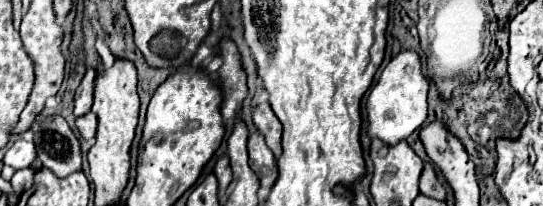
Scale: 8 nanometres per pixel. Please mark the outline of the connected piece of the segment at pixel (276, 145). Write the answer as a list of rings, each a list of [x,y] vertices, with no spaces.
[[[260,102],[254,110],[252,110],[252,122],[256,126],[256,130],[260,134],[264,134],[268,148],[274,152],[274,156],[278,158],[282,154],[282,146],[280,146],[280,136],[282,136],[282,124],[276,118],[276,114],[272,112],[268,102]]]

